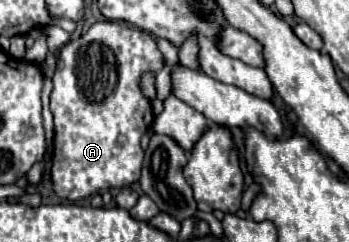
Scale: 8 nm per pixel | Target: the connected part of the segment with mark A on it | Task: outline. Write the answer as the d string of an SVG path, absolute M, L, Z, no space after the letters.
M102 21L102 23L94 23L82 37L66 43L62 49L60 49L60 55L58 55L58 67L56 67L56 73L54 73L54 91L50 95L50 109L54 113L54 153L52 153L52 191L60 197L60 199L68 199L68 201L74 201L74 199L86 199L94 193L98 193L100 189L112 189L112 187L126 187L126 185L132 185L140 179L140 169L142 169L142 159L144 159L144 151L140 147L140 139L142 135L152 127L154 123L154 113L152 113L152 105L150 105L150 99L146 95L142 95L140 91L140 75L144 71L160 71L164 67L164 57L162 53L158 51L156 47L156 41L150 33L146 31L140 31L136 27L128 27L128 25L120 25L120 23L114 23L114 21Z

